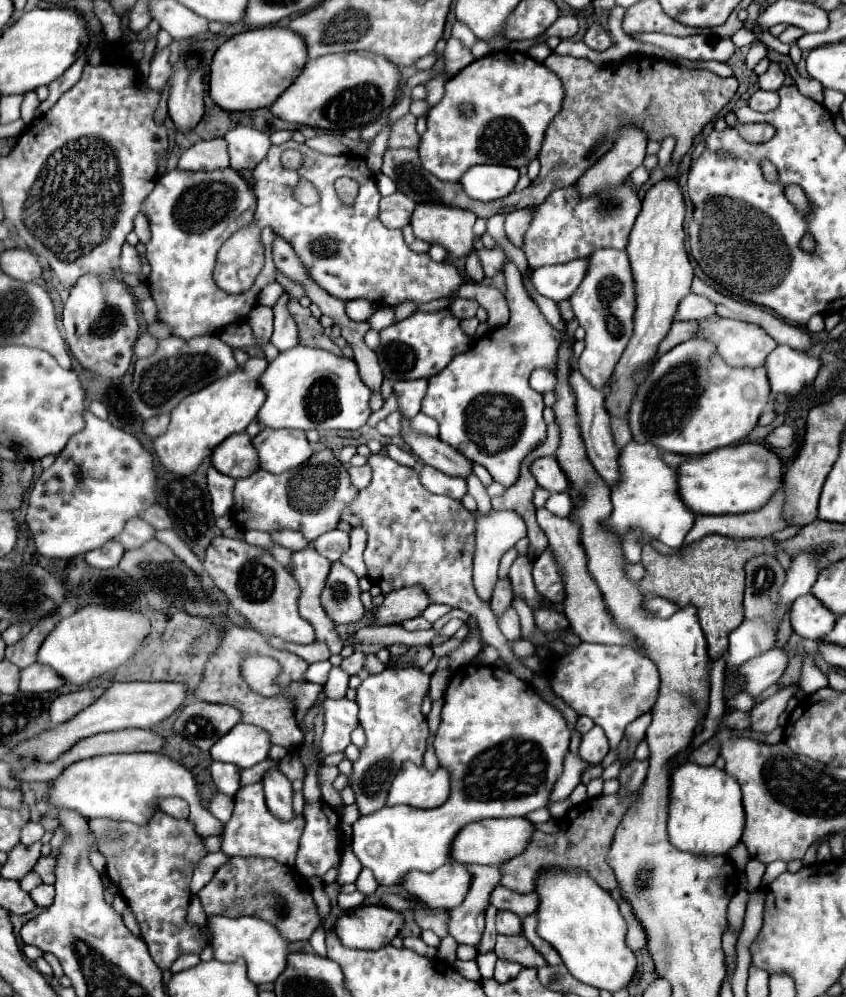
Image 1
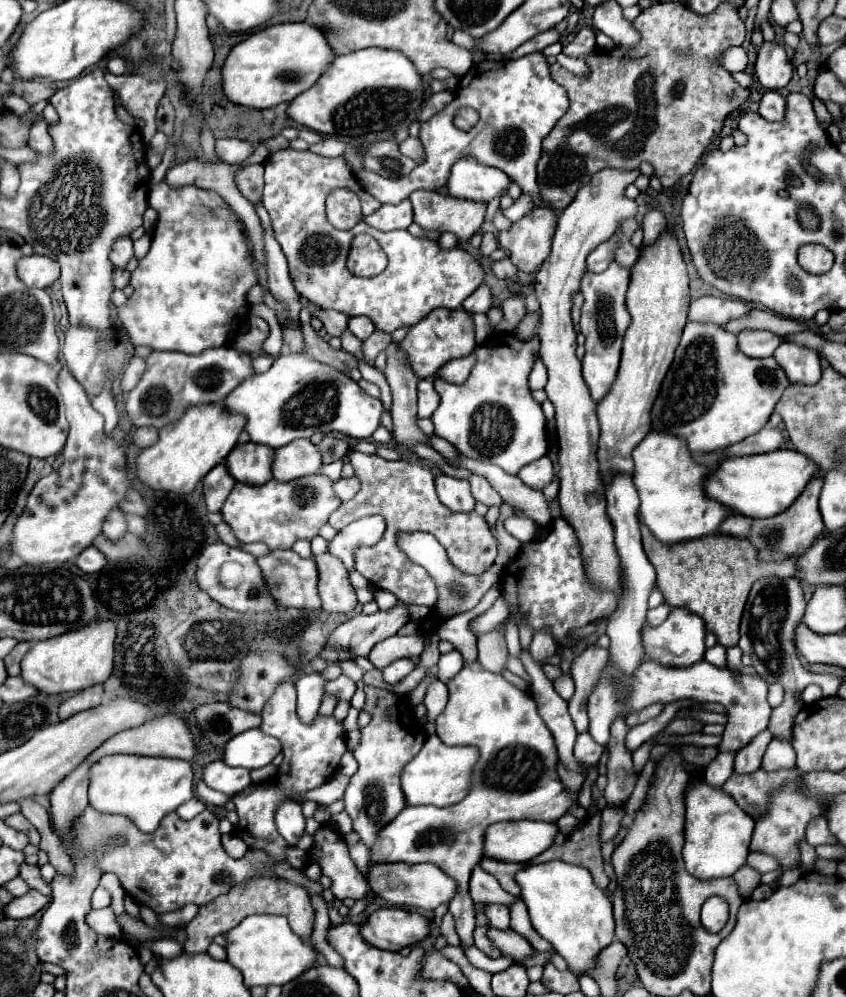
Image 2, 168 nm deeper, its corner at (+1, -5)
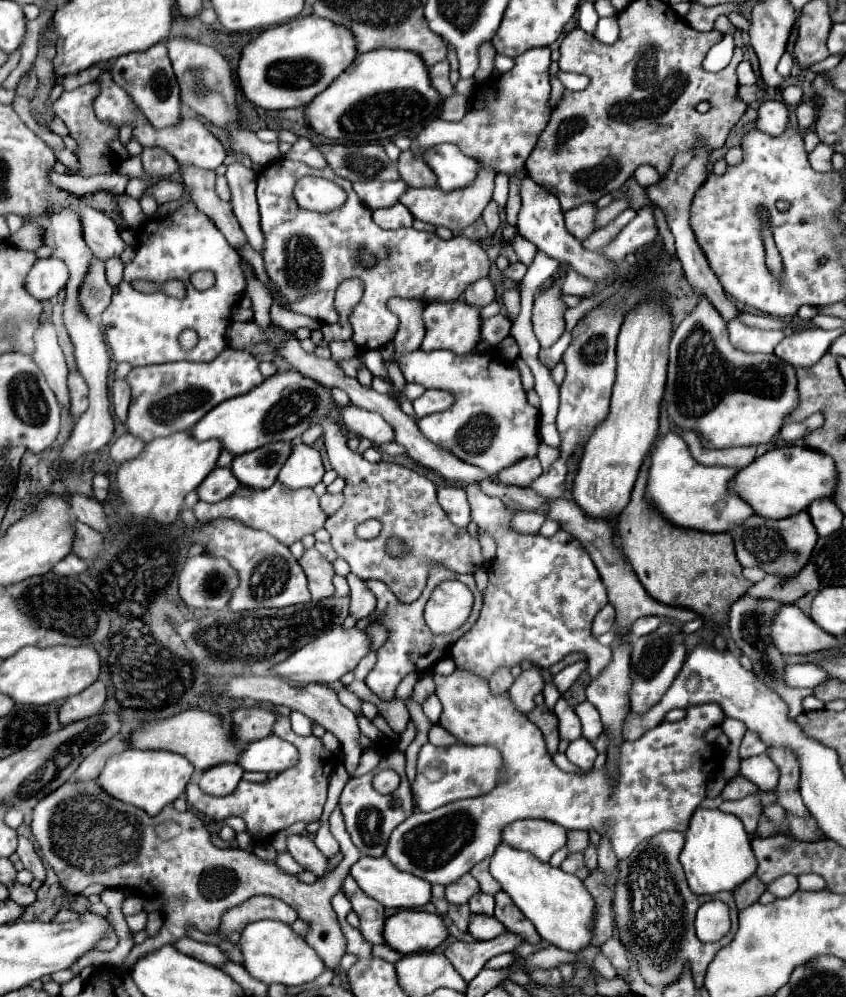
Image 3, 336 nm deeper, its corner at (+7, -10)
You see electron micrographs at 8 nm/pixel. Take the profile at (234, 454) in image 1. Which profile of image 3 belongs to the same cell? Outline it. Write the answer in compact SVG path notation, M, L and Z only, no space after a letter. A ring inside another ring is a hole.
M271 442L265 444L263 448L237 456L231 464L231 470L235 478L245 486L269 488L277 480L277 474L291 452L293 452L293 442L289 444Z

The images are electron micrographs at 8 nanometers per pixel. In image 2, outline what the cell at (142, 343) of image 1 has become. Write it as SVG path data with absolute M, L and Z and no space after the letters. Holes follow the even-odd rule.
M133 355L129 359L129 363L127 363L125 371L123 371L123 377L121 377L121 389L123 391L131 391L137 385L137 381L141 379L141 375L145 371L145 365L147 365L147 361L143 357Z

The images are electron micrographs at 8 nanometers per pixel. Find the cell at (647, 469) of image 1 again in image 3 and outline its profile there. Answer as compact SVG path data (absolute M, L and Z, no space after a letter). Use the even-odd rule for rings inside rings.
M669 432L667 436L659 436L653 450L651 450L651 468L649 468L649 484L647 484L647 500L675 526L679 528L693 528L701 532L731 532L745 524L747 518L755 516L755 510L735 492L729 490L729 482L737 474L737 468L709 468L697 464L689 454L689 448L681 436Z

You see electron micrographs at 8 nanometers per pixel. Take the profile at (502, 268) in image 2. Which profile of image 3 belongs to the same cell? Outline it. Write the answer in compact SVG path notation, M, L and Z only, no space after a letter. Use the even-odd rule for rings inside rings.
M515 262L515 264L509 264L509 268L503 272L503 276L509 278L509 280L513 280L513 282L521 282L523 276L525 276L525 272L527 272L527 266L521 264L521 262Z

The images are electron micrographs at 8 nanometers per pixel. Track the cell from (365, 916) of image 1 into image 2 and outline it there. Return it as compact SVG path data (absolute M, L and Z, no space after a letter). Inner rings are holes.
M385 907L373 911L361 925L359 933L365 943L383 951L401 951L429 933L429 921L419 913L403 911L399 907Z

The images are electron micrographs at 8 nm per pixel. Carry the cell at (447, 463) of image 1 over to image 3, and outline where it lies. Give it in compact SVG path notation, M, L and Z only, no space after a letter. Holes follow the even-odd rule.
M391 298L387 302L389 310L399 316L399 330L393 340L395 346L395 358L391 362L397 362L399 354L413 352L421 346L423 336L425 336L425 326L423 326L423 308L427 306L425 300L405 300L405 298Z

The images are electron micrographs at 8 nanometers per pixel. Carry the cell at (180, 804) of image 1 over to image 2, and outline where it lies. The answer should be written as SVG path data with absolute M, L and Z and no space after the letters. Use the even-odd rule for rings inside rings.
M191 799L191 801L183 803L175 813L177 813L181 819L193 819L193 817L199 815L201 811L205 811L205 803L199 801L199 799Z

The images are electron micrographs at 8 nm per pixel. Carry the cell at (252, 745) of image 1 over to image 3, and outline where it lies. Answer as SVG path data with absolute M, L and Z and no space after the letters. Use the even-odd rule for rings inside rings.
M275 734L245 744L239 758L239 766L253 772L279 774L285 768L293 768L293 764L297 764L297 748L293 748L293 744L281 740Z

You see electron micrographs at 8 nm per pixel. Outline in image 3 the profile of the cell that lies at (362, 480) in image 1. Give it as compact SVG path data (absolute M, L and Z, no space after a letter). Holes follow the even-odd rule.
M325 494L325 496L321 496L321 510L327 516L335 514L341 508L341 504L343 504L343 494Z

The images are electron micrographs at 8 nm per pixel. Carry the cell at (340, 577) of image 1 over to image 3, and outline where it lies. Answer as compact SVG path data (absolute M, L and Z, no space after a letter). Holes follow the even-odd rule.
M315 548L305 550L299 562L303 562L303 570L309 578L309 592L313 600L323 600L335 594L335 588L331 582L335 572L333 572L331 562L327 562Z

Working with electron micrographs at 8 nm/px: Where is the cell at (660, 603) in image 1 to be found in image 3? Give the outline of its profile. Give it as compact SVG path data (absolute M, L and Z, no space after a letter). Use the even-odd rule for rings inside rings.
M645 616L645 618L639 618L633 622L633 634L639 638L639 636L645 636L649 632L653 632L657 626L661 624L661 618L659 616Z

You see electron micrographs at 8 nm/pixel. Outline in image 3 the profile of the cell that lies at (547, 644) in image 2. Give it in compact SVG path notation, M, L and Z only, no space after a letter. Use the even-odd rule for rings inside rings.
M531 668L531 670L525 670L517 680L515 684L511 686L509 690L509 696L515 704L515 708L527 716L533 708L535 708L535 702L533 698L543 690L543 678L539 674L539 668Z

